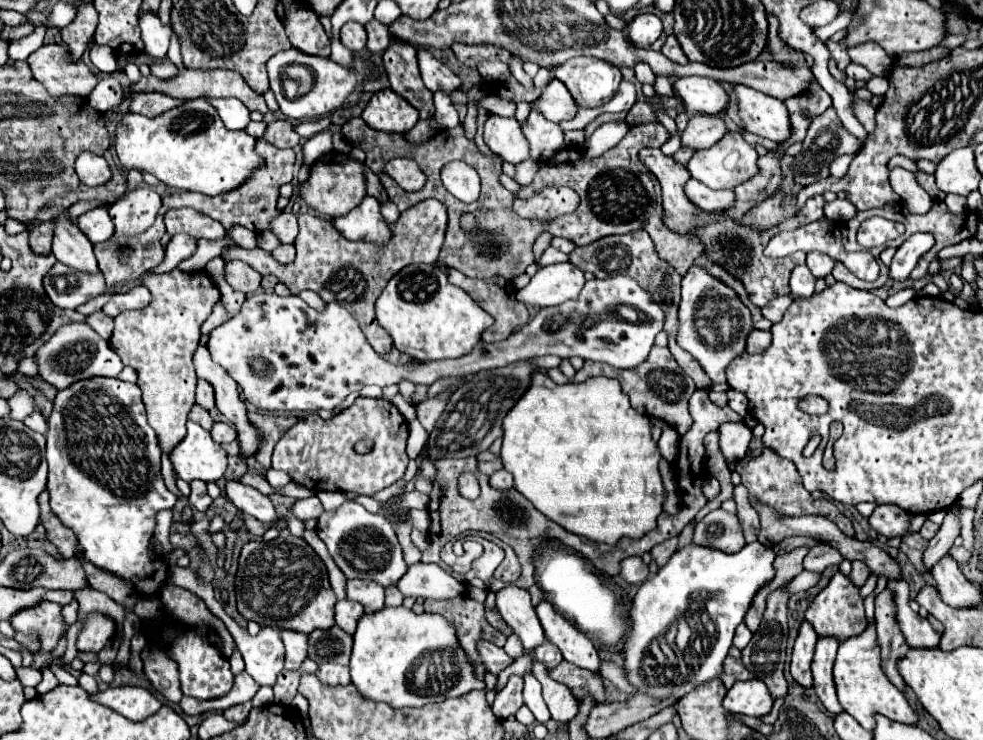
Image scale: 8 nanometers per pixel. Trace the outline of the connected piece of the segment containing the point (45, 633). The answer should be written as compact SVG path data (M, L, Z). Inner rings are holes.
M44 601L36 607L20 611L10 619L10 623L18 633L30 633L32 629L38 631L42 637L40 653L50 653L64 633L64 619L60 615L60 609L62 607L58 603Z

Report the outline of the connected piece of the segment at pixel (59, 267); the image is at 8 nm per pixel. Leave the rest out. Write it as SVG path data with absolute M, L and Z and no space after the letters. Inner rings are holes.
M56 263L44 277L46 295L62 309L76 309L78 305L108 291L104 275L80 275L62 263Z

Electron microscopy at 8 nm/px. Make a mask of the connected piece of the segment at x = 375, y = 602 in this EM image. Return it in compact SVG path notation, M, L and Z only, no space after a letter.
M352 579L346 585L346 593L348 593L348 599L362 603L368 613L374 613L384 607L384 587L374 581Z

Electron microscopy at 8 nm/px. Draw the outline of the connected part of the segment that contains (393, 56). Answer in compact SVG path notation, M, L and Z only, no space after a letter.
M390 39L390 47L384 53L384 67L388 71L390 89L416 107L420 119L434 117L432 93L426 91L422 83L416 49L412 45Z

